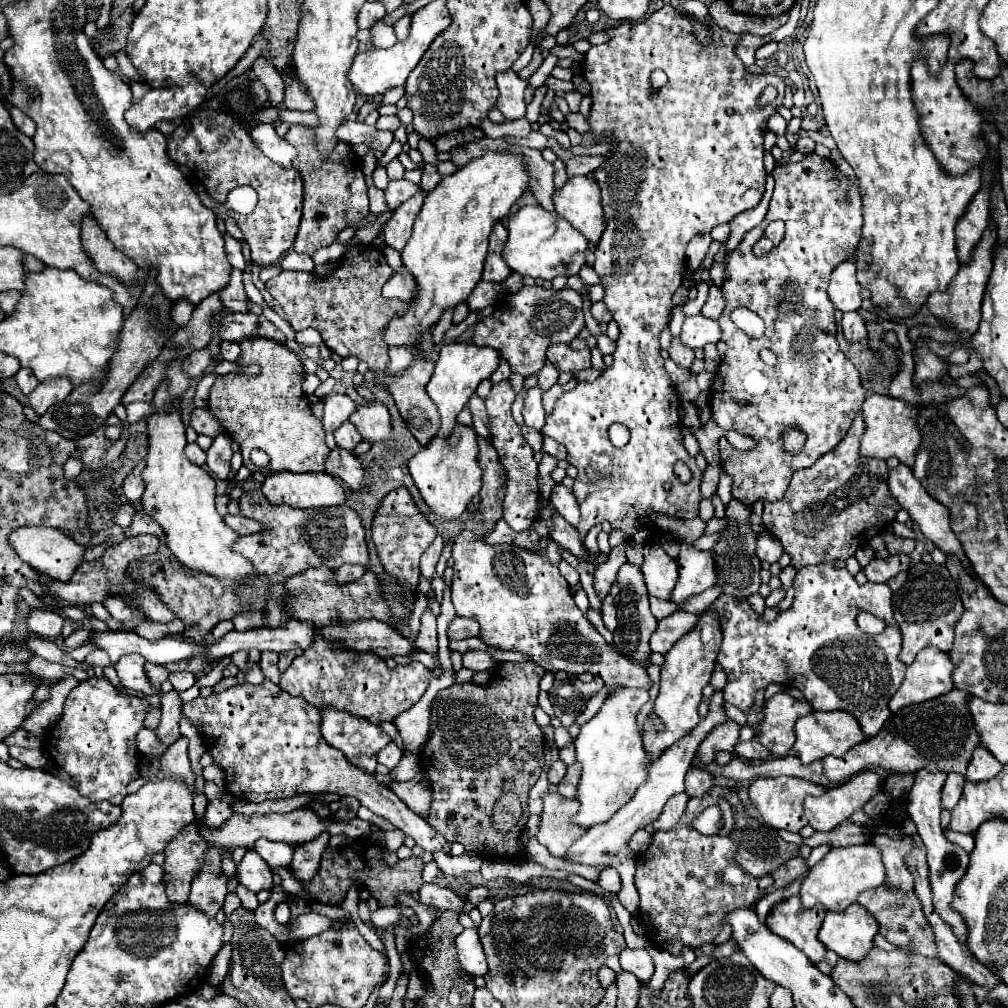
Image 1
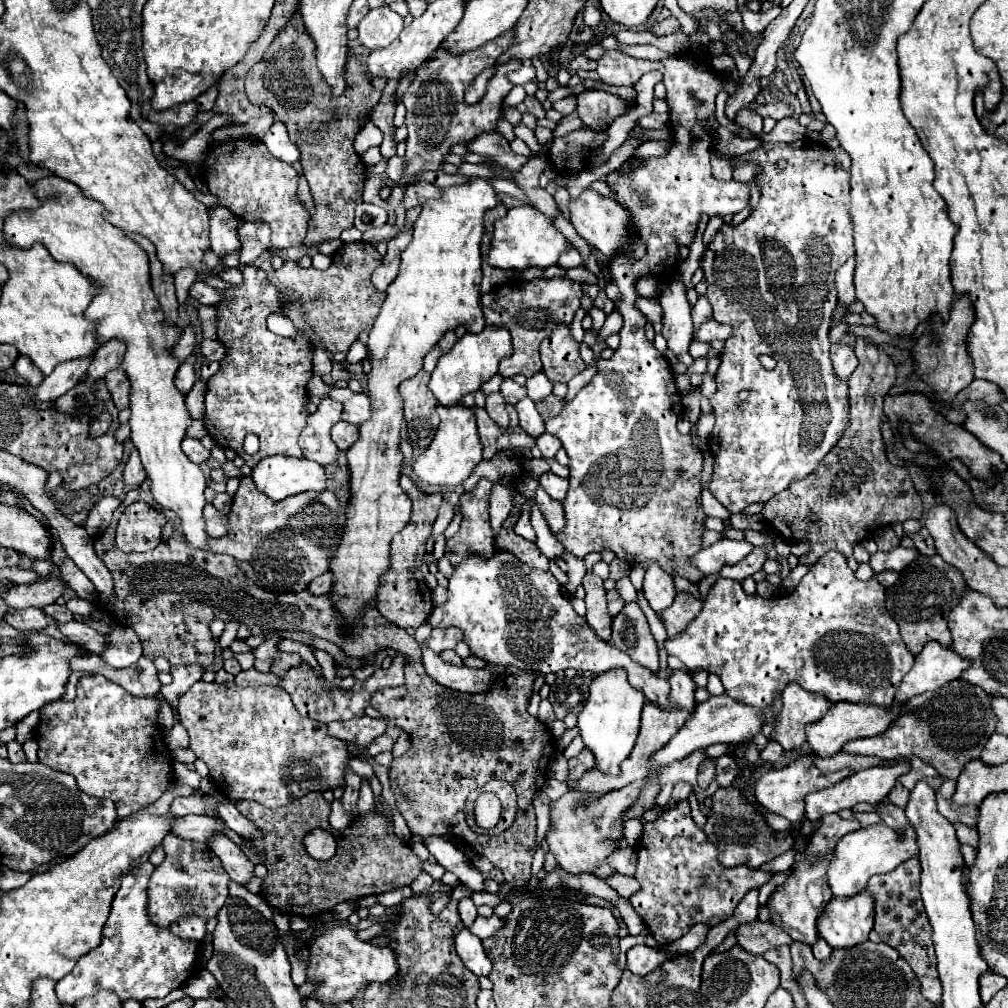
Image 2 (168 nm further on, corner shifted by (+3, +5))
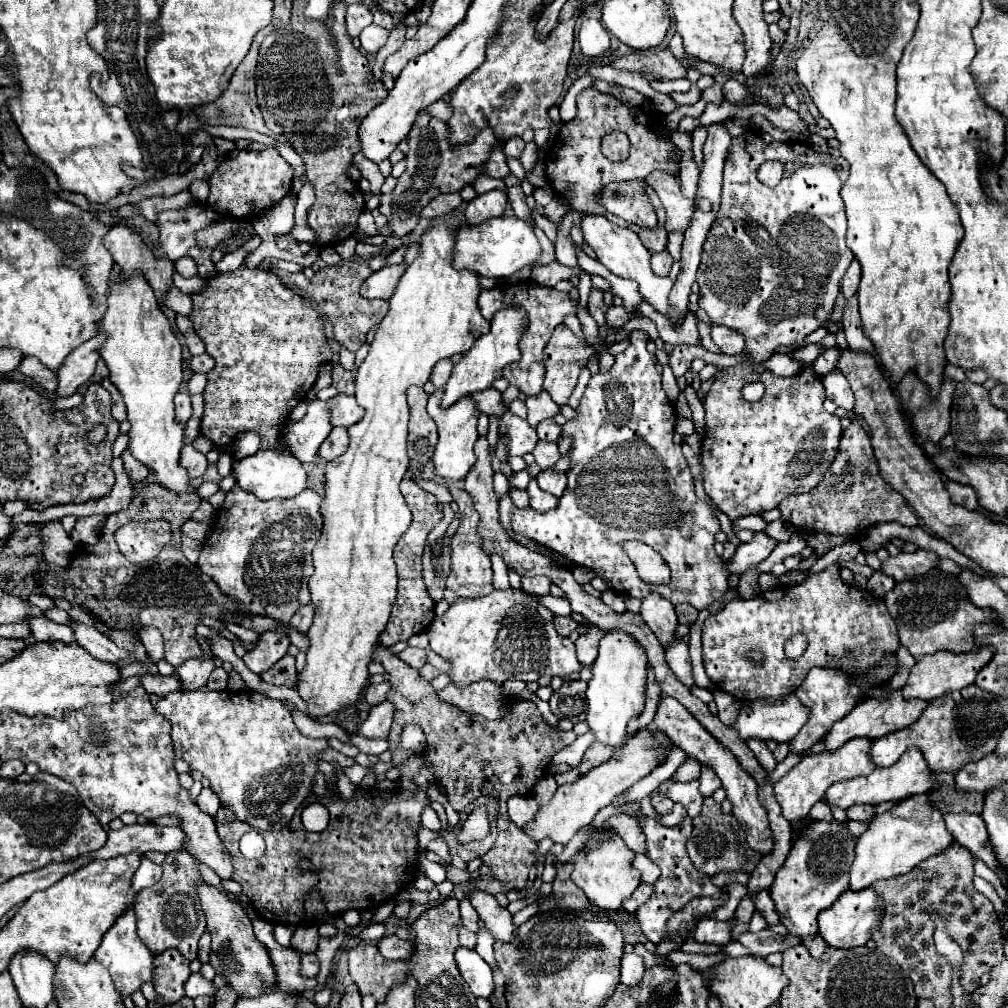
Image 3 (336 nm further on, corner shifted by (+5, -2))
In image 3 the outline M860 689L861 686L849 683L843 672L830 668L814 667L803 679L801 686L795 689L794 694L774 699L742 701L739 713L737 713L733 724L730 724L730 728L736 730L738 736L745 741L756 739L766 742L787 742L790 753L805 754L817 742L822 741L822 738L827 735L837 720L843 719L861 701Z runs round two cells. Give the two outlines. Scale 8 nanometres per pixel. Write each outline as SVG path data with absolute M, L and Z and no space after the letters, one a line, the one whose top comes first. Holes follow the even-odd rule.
M812 668L803 679L801 686L795 689L794 696L808 709L808 720L797 736L789 741L790 753L805 754L817 742L822 741L833 724L843 719L861 701L860 689L861 686L849 683L843 672L830 668Z
M790 694L787 697L742 701L742 706L730 728L737 731L738 736L745 741L756 739L761 741L787 742L791 741L801 731L808 720L808 709L801 701Z

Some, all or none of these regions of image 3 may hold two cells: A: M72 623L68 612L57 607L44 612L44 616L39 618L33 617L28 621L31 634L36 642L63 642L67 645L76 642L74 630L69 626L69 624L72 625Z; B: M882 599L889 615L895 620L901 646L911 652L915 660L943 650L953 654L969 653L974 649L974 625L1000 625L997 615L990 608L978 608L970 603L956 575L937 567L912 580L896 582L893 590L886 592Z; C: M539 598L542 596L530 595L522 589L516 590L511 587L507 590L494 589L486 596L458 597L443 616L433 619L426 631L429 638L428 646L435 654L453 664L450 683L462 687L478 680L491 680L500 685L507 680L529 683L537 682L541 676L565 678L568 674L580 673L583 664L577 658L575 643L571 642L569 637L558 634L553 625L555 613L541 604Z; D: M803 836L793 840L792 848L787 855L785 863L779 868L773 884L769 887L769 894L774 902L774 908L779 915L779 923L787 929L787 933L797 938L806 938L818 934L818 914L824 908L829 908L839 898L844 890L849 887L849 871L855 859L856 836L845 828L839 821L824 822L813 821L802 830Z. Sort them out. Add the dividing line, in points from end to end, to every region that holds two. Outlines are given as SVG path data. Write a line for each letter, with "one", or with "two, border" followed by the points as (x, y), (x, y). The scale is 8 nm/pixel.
A: two, border (44, 614), (52, 621), (68, 626)
B: one
C: one
D: one

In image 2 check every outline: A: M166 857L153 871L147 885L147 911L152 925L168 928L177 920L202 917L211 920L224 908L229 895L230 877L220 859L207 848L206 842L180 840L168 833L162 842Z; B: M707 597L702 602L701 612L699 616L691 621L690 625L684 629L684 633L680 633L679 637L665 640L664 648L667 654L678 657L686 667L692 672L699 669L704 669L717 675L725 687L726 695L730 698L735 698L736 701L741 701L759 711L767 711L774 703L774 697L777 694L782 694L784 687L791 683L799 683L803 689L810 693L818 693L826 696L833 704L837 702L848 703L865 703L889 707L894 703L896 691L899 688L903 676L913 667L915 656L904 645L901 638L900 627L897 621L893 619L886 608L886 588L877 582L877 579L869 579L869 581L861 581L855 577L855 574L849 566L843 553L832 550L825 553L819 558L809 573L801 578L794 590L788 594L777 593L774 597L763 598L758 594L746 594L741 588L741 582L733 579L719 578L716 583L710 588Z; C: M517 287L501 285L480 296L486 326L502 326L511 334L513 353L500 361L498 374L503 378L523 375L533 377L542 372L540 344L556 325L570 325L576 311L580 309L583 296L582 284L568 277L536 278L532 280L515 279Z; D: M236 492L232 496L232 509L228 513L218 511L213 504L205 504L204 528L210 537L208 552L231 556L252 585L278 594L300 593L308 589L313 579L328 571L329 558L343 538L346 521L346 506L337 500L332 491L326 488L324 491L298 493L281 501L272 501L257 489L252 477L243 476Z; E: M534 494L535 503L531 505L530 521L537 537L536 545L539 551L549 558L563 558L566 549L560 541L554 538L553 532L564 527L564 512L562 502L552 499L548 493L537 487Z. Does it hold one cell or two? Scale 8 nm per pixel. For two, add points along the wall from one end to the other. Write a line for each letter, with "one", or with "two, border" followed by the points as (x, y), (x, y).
A: one
B: one
C: one
D: two, border (227, 513), (226, 532), (222, 536), (210, 538)
E: two, border (535, 502), (544, 517), (552, 532)

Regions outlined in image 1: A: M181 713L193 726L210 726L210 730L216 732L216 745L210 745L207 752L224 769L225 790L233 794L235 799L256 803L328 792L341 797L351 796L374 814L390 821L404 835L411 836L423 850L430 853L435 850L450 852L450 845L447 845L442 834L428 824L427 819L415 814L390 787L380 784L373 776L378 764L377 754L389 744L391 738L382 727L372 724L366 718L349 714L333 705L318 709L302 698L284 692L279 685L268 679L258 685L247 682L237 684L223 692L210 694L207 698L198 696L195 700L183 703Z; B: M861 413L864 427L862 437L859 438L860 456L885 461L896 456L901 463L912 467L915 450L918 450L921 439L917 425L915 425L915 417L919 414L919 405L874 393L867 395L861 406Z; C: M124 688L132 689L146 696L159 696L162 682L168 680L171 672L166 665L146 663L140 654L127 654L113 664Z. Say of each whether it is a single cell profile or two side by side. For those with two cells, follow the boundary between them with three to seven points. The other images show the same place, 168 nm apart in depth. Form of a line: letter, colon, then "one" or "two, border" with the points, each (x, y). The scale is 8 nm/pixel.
A: two, border (319, 709), (319, 731), (323, 739), (337, 749), (353, 766), (372, 775)
B: one
C: two, border (146, 663), (144, 665), (145, 673), (158, 689)

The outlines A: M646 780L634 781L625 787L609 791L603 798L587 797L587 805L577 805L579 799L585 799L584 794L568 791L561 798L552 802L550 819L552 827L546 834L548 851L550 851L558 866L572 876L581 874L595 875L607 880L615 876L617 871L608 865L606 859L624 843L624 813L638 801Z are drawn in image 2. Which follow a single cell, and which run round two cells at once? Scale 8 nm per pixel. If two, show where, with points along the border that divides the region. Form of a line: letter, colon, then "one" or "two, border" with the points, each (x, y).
A: one

